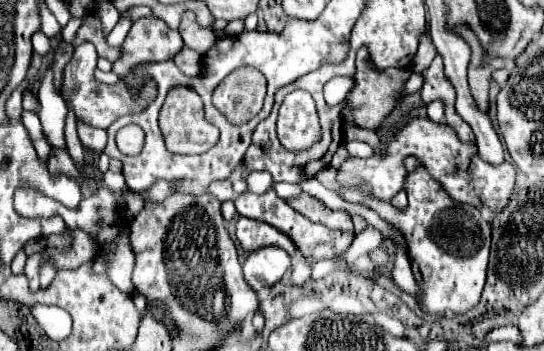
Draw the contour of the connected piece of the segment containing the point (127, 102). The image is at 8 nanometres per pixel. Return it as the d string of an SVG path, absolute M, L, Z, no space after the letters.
M83 42L79 48L75 48L71 62L65 68L63 74L63 86L61 86L61 96L73 106L75 114L79 120L97 126L97 128L107 128L111 122L115 122L119 116L125 114L139 114L141 110L145 110L145 106L149 106L149 102L153 102L155 94L157 94L157 86L153 80L147 80L137 94L131 92L131 88L125 82L117 82L113 86L105 86L101 82L97 82L93 78L93 70L97 64L97 52L95 46L91 42Z

